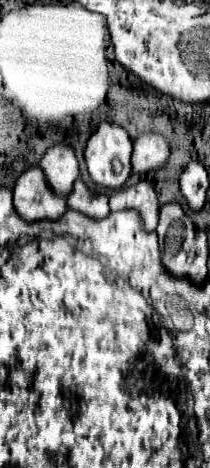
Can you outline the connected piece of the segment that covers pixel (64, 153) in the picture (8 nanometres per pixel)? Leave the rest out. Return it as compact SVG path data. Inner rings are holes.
M55 144L41 158L39 166L45 172L49 186L57 194L69 194L73 190L73 182L79 178L79 162L75 150L71 146Z

